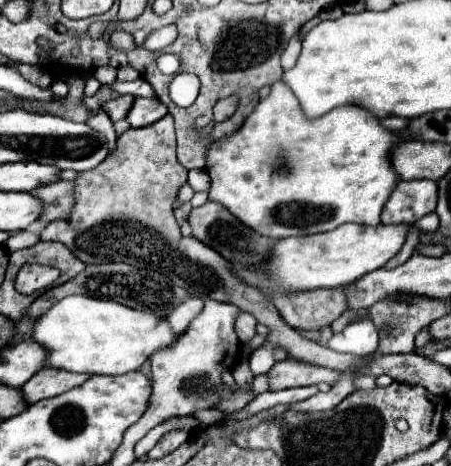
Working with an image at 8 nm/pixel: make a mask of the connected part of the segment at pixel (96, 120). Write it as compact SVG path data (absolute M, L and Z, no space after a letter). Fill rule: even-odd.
M101 109L91 111L91 117L89 117L85 123L87 123L89 127L93 127L95 131L101 131L101 133L109 139L109 149L111 149L111 151L115 149L117 137L115 137L115 131L113 131L113 123L109 121L109 117L107 117L105 111L101 111Z

